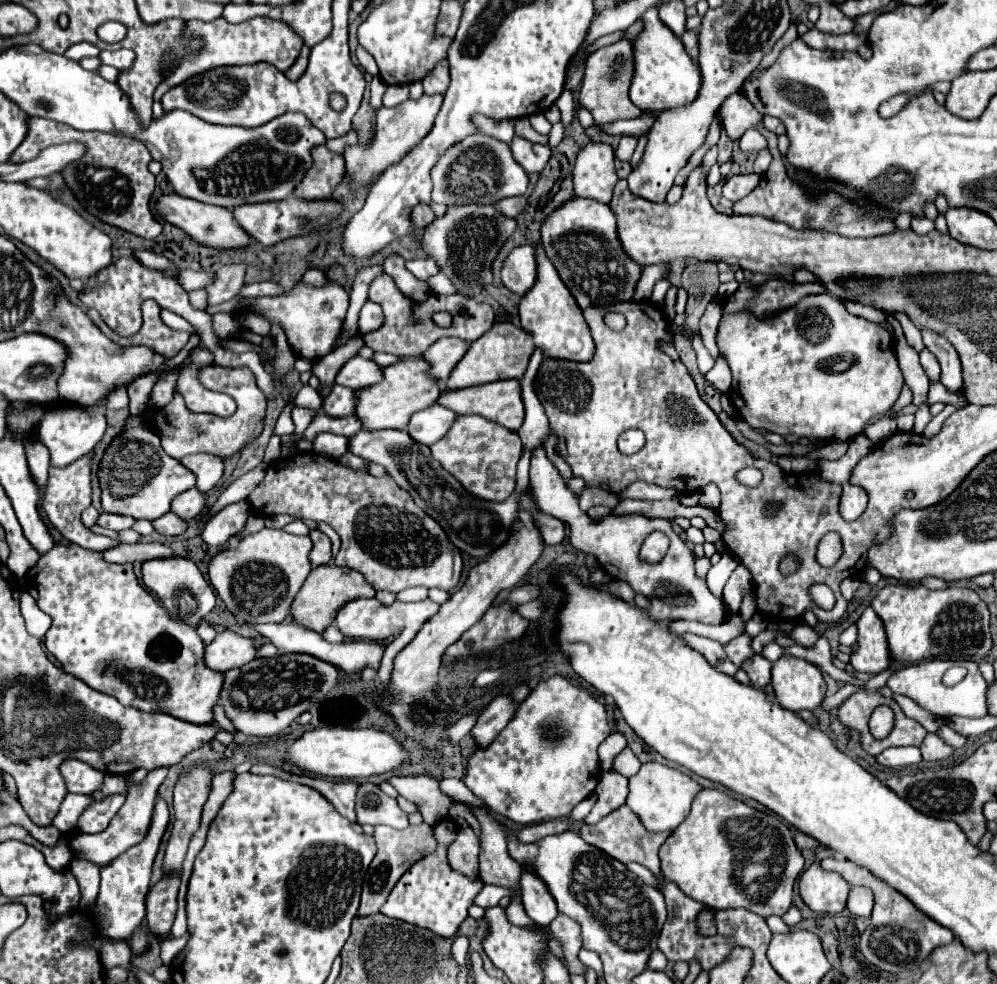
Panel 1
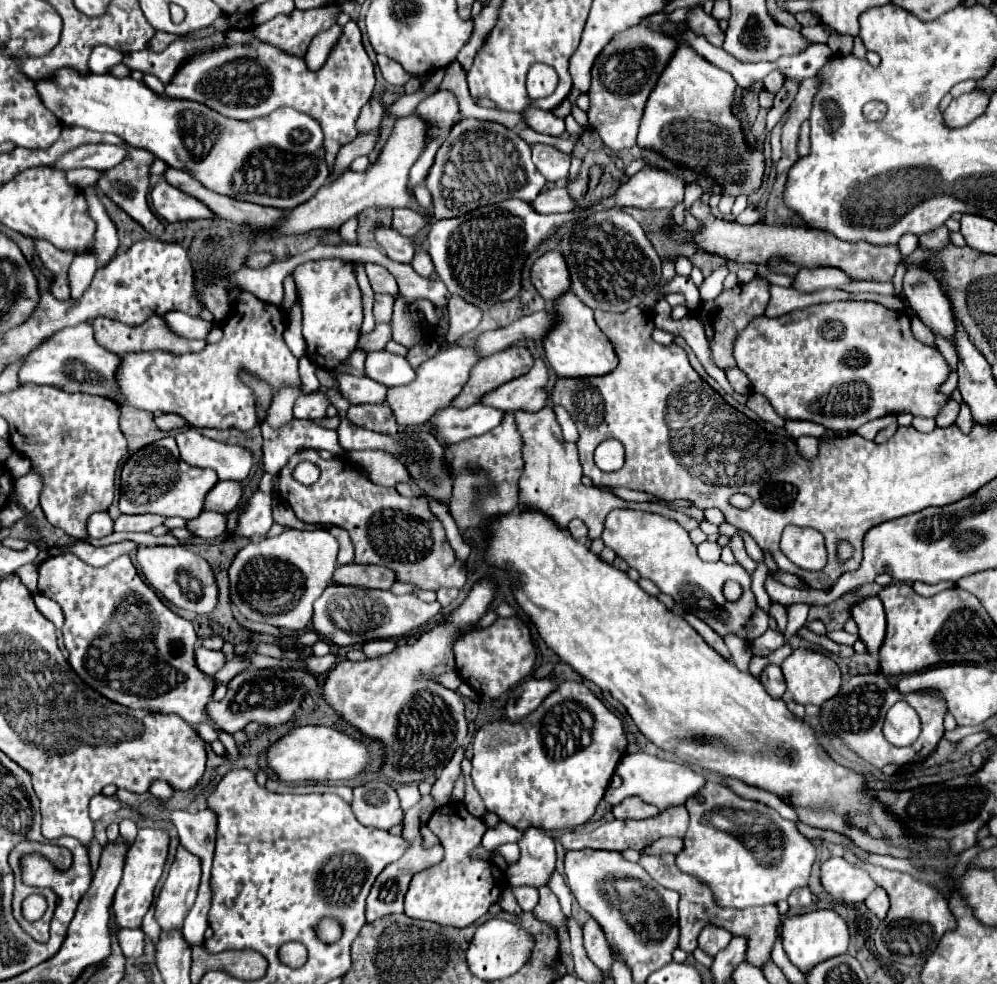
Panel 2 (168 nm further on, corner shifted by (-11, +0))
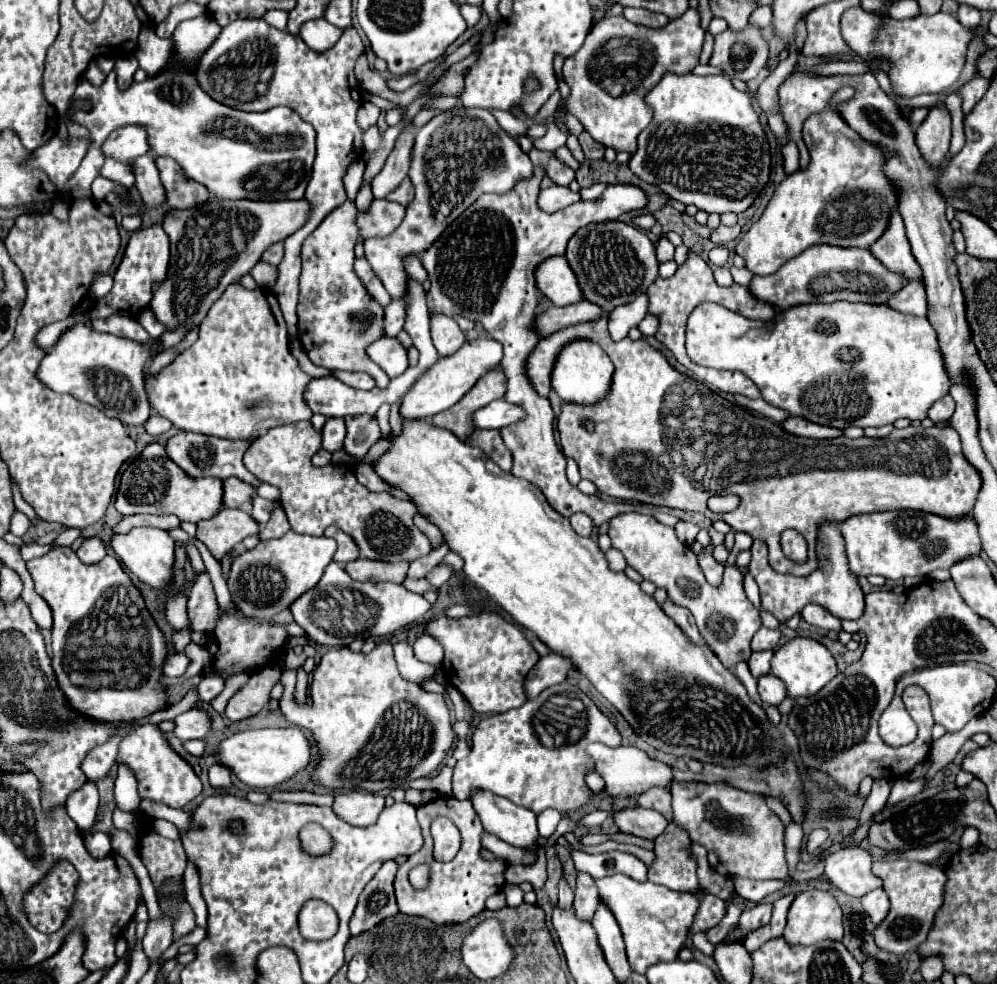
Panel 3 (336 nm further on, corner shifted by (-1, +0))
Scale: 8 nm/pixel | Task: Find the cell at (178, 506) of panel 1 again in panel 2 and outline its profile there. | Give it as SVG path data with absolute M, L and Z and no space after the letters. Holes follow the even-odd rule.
M235 480L219 482L211 494L207 494L207 506L205 510L215 510L221 514L229 514L231 510L237 508L239 500L243 498L243 484Z

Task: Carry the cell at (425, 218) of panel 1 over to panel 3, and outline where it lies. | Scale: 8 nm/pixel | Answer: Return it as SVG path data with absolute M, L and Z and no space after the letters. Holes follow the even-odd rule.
M373 200L367 214L359 212L357 226L363 238L389 236L405 218L405 206L389 200Z

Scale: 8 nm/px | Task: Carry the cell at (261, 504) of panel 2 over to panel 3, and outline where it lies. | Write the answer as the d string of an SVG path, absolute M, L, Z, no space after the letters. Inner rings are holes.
M259 496L253 498L253 510L251 510L251 516L255 518L257 524L265 524L265 522L269 520L271 506L273 506L273 502L269 502L269 500L265 500L265 498L259 498Z

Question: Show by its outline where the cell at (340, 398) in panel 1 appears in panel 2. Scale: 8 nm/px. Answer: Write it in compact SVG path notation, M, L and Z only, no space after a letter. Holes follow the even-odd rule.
M343 372L337 376L339 390L349 402L367 402L367 404L377 404L383 402L387 396L387 386L381 382L373 382L367 376L353 376L349 372Z

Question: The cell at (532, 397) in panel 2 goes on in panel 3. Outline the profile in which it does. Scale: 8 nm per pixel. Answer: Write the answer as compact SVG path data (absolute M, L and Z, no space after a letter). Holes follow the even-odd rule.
M609 312L601 314L601 318L595 322L579 322L577 326L543 338L543 342L537 342L533 348L533 354L529 354L529 366L525 366L525 374L529 374L529 382L533 382L537 394L547 396L551 392L551 368L561 348L571 340L595 340L615 364L613 390L609 390L609 398L605 398L605 402L597 402L597 406L577 406L573 402L565 402L561 406L557 426L565 456L573 458L579 466L581 478L595 482L603 494L627 502L695 510L711 520L723 520L735 532L745 532L753 540L765 540L771 550L771 568L793 576L807 576L817 570L819 562L815 544L817 532L825 522L841 524L845 518L857 514L889 510L923 510L947 518L961 518L973 510L981 480L977 478L977 470L965 462L959 434L953 428L895 428L887 440L865 436L855 440L799 438L787 434L779 424L749 414L745 408L731 404L717 392L709 390L705 384L677 372L649 342L631 338L615 342L609 336L607 324ZM715 494L739 494L741 504L735 512L715 514L707 508L707 498ZM785 528L795 528L807 538L809 564L791 564L791 560L785 558L779 546L779 536Z

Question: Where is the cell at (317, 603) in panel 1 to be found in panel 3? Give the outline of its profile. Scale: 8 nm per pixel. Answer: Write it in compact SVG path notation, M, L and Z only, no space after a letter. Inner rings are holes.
M357 558L349 564L345 564L345 572L353 578L353 580L361 580L361 582L395 582L401 584L405 580L409 562L379 562L379 560L365 560L365 558Z

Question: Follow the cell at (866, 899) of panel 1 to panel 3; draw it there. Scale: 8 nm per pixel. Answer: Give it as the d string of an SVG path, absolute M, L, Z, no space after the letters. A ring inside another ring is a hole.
M881 888L865 894L861 898L861 904L863 904L863 908L869 914L873 924L879 924L885 918L885 914L889 912L889 900L887 900L887 896L885 896L885 892Z

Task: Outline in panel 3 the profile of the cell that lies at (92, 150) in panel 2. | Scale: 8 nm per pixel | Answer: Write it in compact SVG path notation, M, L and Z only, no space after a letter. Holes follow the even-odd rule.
M123 126L113 130L113 134L109 134L109 138L101 144L101 152L105 158L113 158L117 162L133 162L135 158L149 152L145 128Z

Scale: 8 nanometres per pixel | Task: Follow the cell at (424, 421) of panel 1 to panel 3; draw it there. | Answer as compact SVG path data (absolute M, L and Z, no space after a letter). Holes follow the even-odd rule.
M493 400L475 412L471 422L475 428L503 428L523 416L525 414L519 406L507 404L505 400Z

